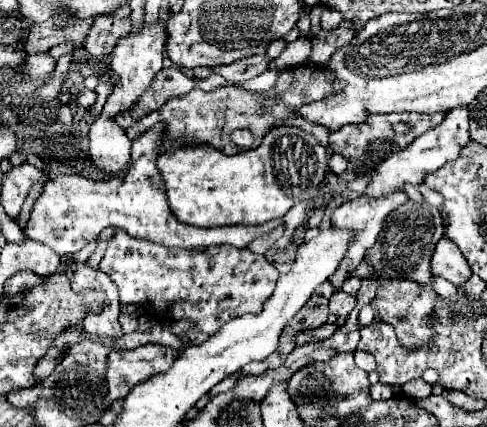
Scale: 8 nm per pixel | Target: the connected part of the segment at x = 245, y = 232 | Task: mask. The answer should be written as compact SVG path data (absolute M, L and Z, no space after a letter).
M158 122L142 136L138 136L132 144L130 168L122 174L122 178L112 178L108 182L94 182L80 174L58 174L50 178L36 198L34 208L30 212L30 222L24 232L28 238L50 246L56 254L72 254L84 248L88 242L96 240L98 234L106 226L116 226L126 230L136 240L148 240L162 244L166 248L208 248L230 244L236 248L246 248L252 240L270 234L274 228L282 226L282 218L270 220L260 226L220 226L220 228L196 228L180 222L172 216L168 206L168 196L164 188L164 180L156 166L160 156L160 144L164 142L166 124Z

